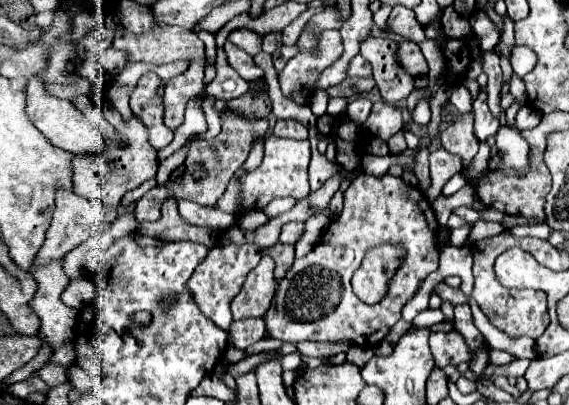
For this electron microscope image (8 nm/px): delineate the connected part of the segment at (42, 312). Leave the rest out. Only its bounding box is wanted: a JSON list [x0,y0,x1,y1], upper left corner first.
[31,259,79,351]

